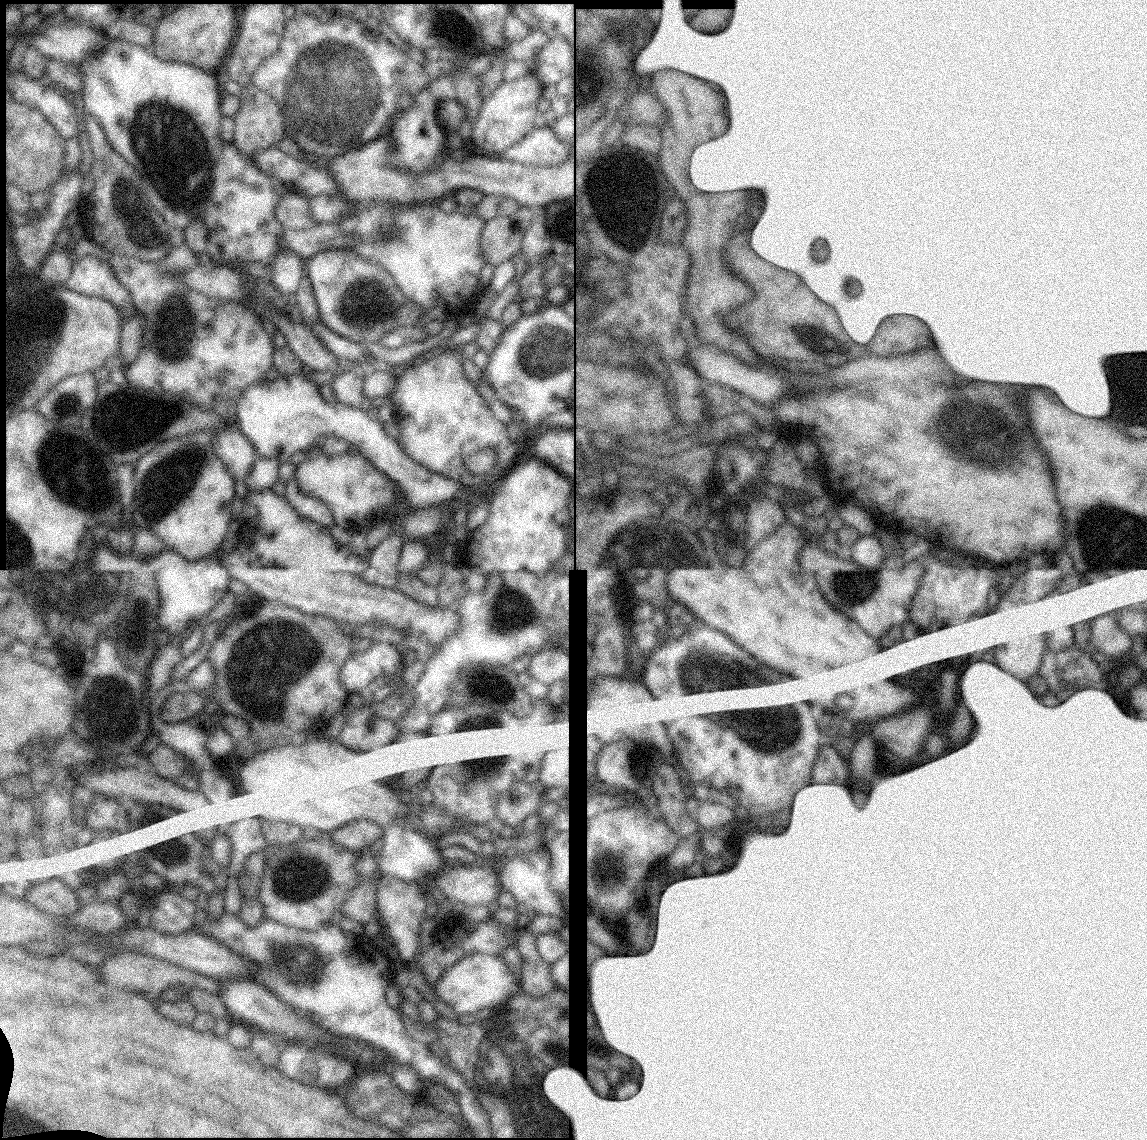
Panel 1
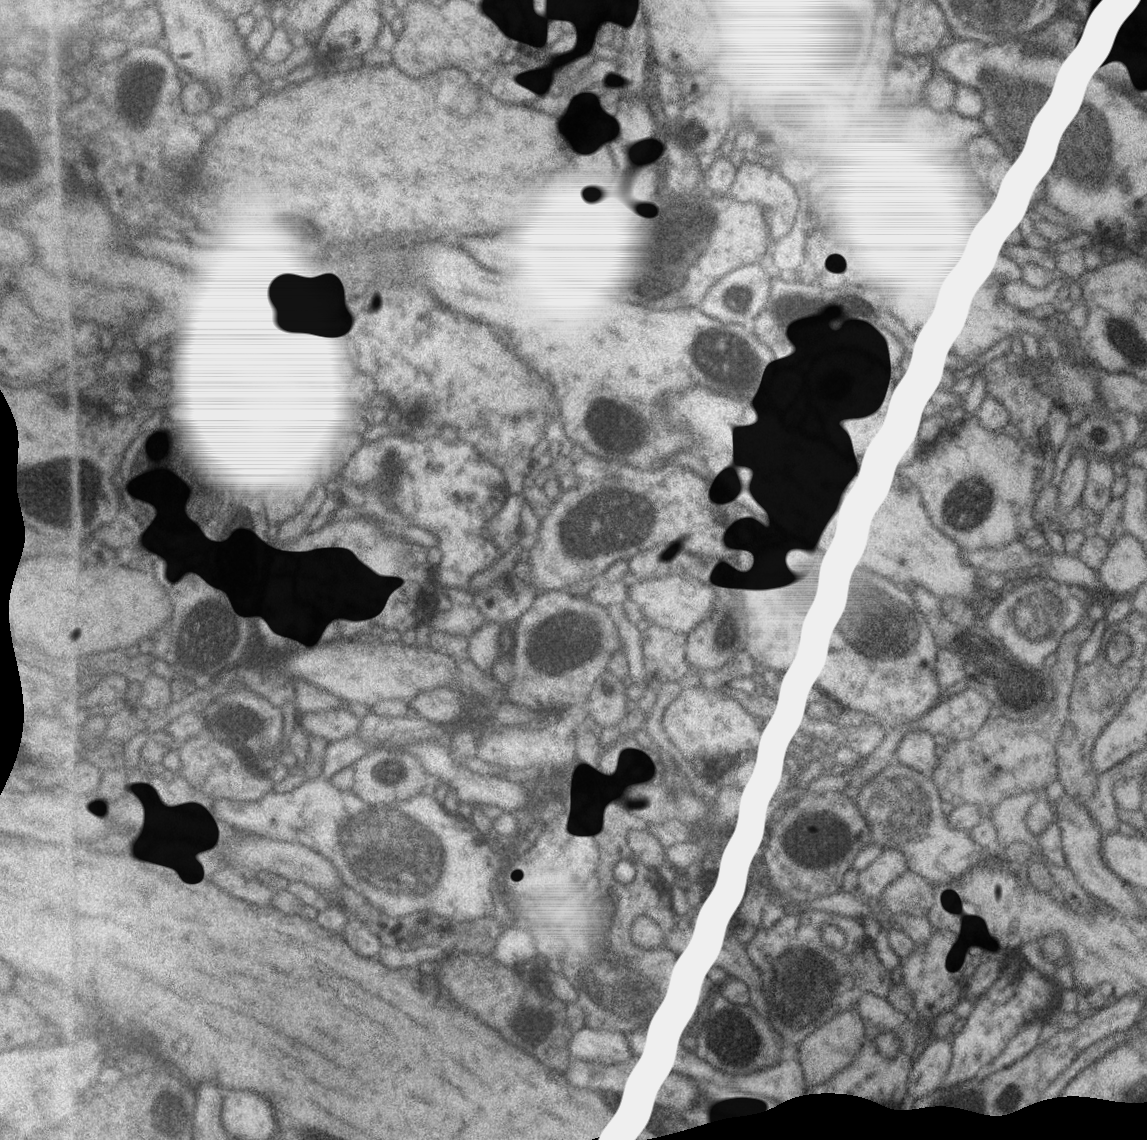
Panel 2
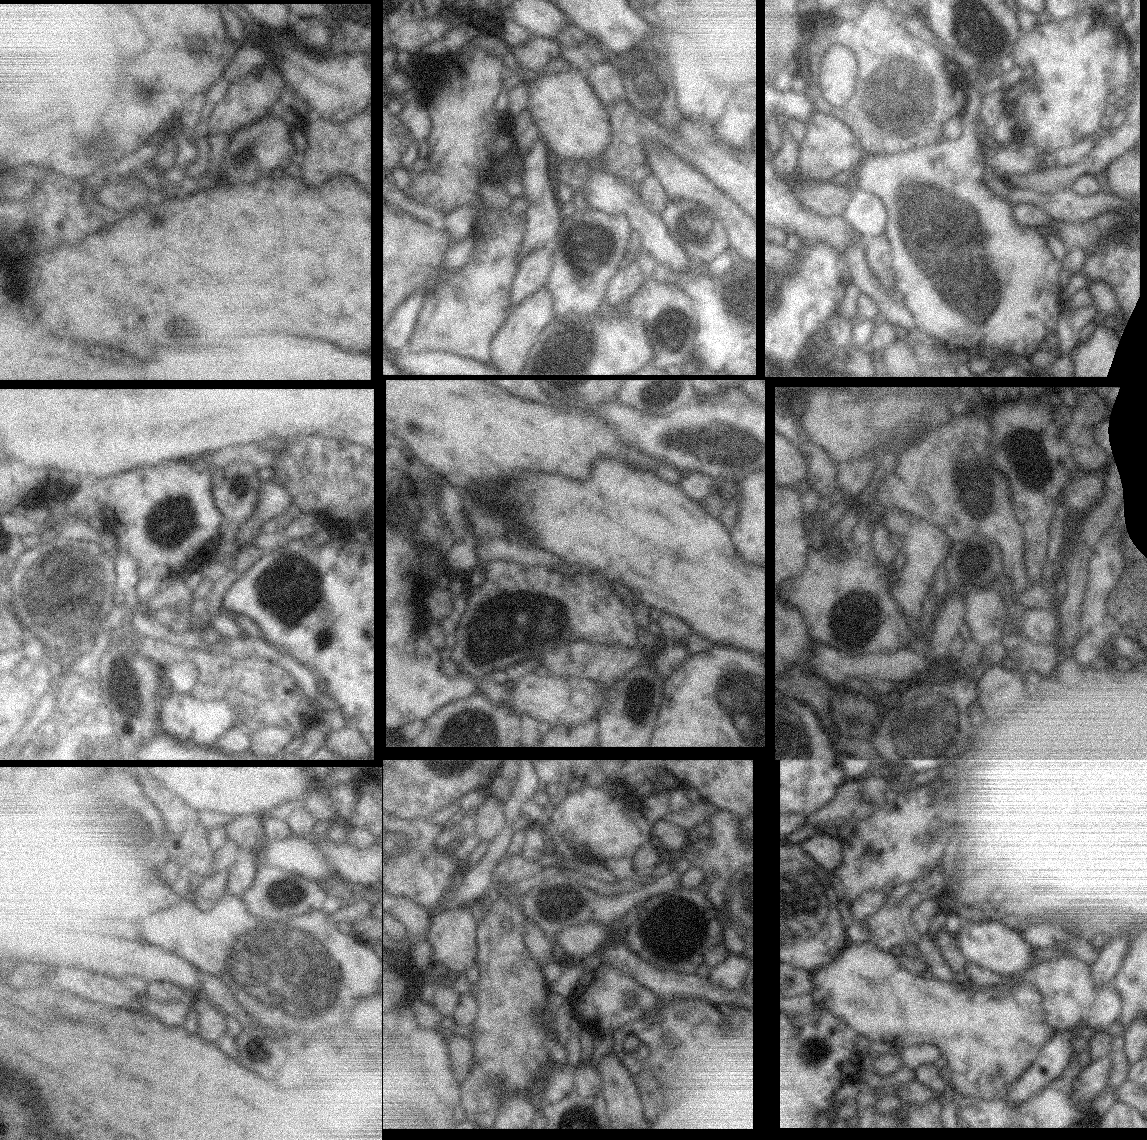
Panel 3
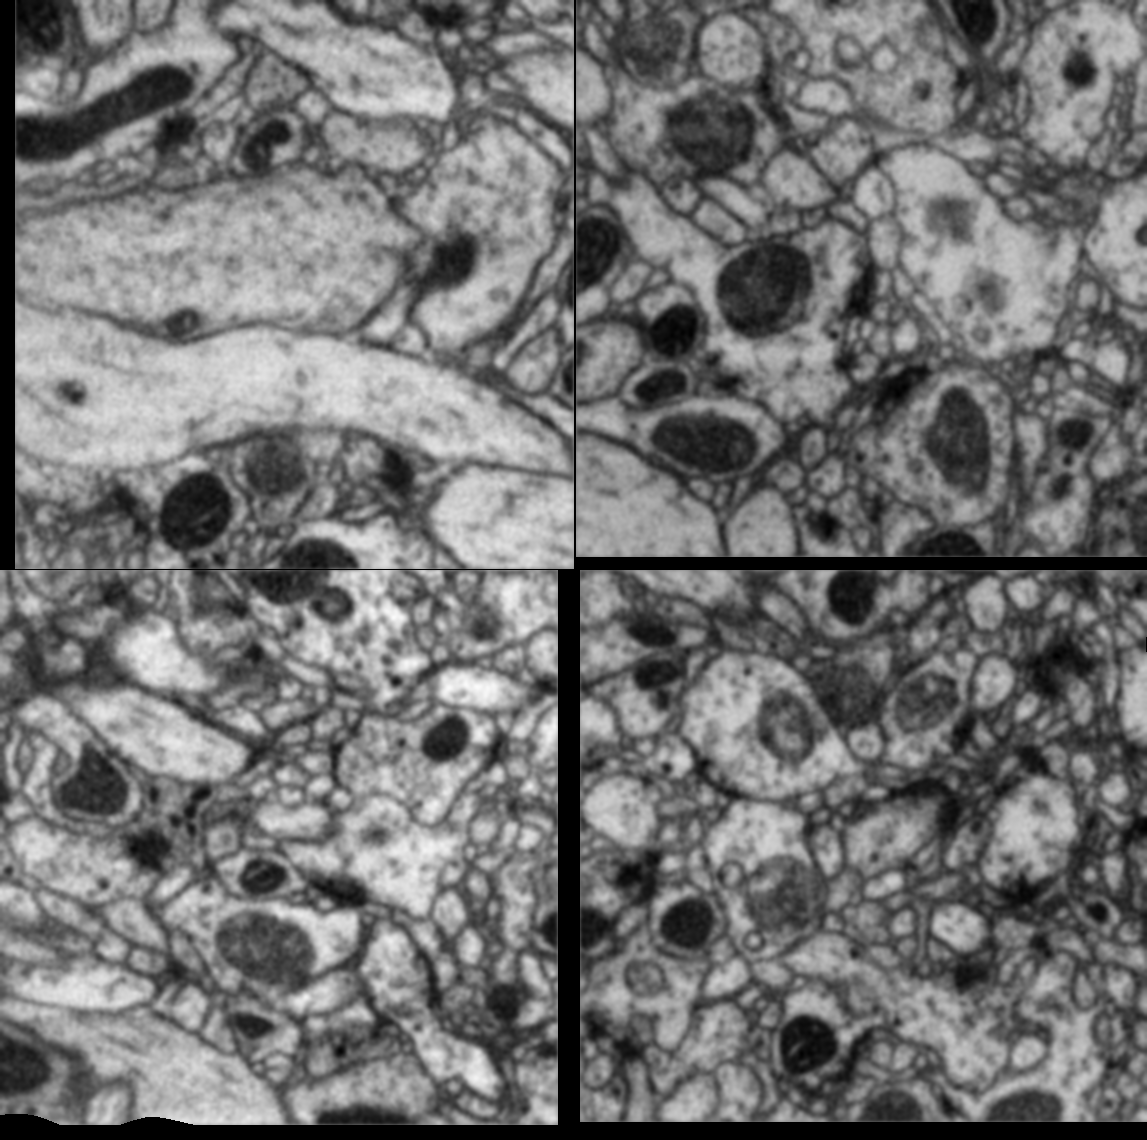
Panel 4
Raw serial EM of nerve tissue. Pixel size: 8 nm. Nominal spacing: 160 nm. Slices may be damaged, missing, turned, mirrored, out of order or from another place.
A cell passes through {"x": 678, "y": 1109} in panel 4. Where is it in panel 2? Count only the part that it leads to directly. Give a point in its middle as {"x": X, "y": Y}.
{"x": 828, "y": 1052}

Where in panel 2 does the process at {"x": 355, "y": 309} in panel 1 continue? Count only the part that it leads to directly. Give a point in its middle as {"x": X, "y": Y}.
{"x": 993, "y": 168}

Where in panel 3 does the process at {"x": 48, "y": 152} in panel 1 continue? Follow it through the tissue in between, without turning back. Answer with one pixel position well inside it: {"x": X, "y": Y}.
{"x": 569, "y": 115}

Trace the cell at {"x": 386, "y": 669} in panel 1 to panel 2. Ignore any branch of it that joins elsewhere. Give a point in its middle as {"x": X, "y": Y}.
{"x": 450, "y": 489}

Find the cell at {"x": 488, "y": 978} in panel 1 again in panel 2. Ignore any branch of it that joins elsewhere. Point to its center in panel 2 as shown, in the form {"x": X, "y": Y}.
{"x": 567, "y": 855}

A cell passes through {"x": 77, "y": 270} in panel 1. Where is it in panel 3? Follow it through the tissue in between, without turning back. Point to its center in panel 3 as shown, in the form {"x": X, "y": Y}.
{"x": 672, "y": 325}

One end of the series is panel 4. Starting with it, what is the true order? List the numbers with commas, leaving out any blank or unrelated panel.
4, 3, 2, 1

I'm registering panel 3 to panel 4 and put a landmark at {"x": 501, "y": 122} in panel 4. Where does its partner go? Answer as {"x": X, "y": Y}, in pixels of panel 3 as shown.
{"x": 478, "y": 118}

